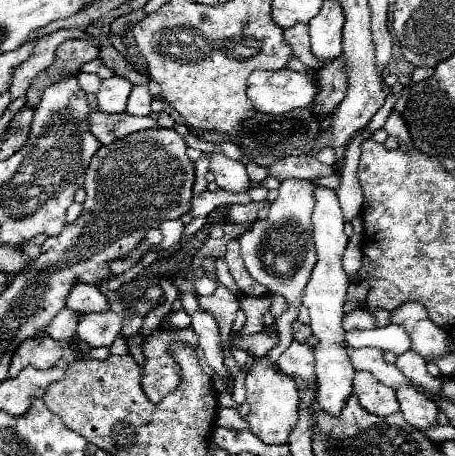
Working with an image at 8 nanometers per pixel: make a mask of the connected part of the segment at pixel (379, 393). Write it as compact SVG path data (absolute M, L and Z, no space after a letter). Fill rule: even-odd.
M355 372L353 388L367 412L387 416L399 410L395 392L391 392L391 388L383 388L383 384L379 384L371 372Z

